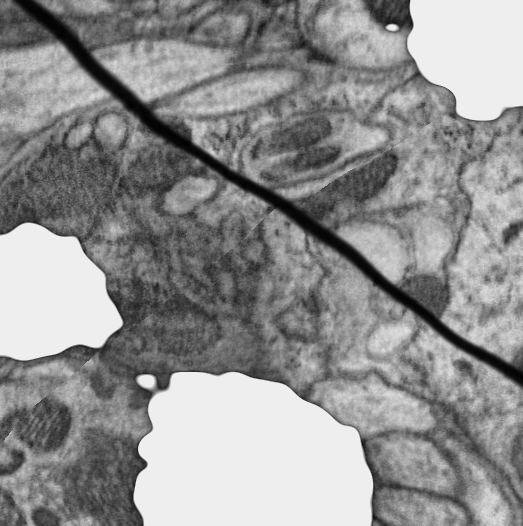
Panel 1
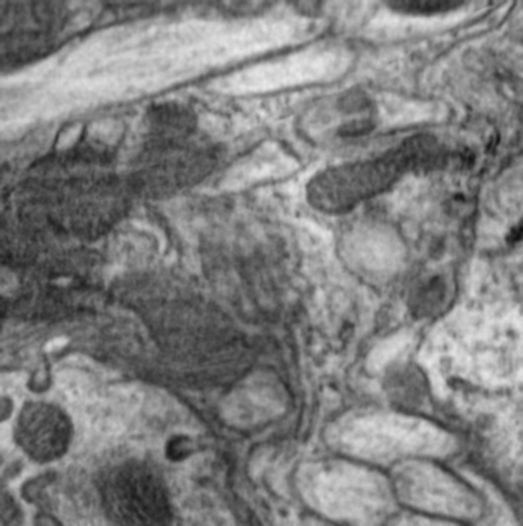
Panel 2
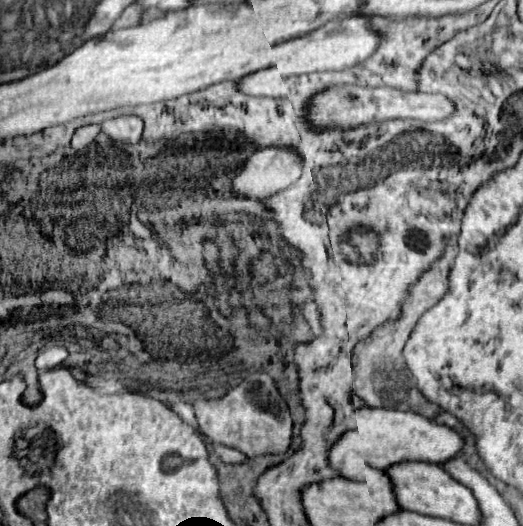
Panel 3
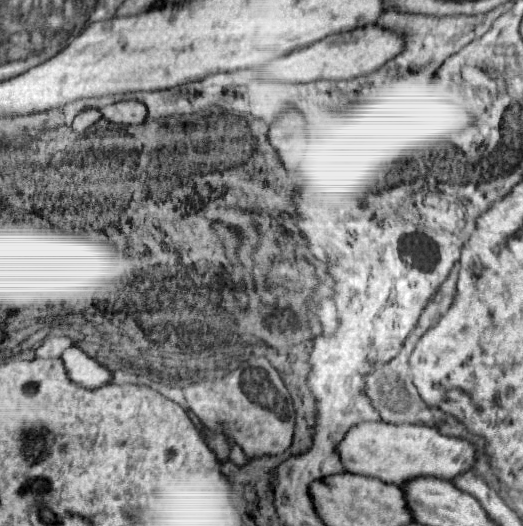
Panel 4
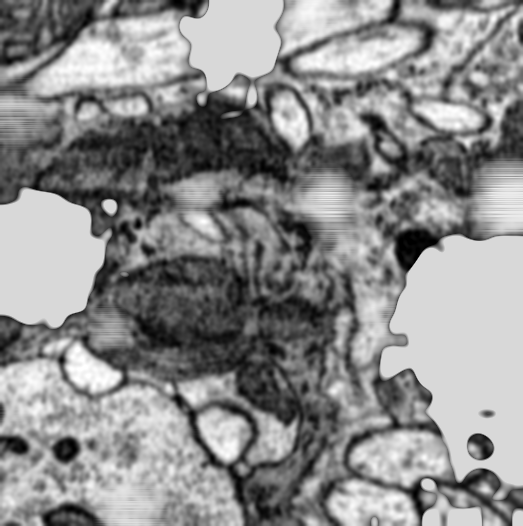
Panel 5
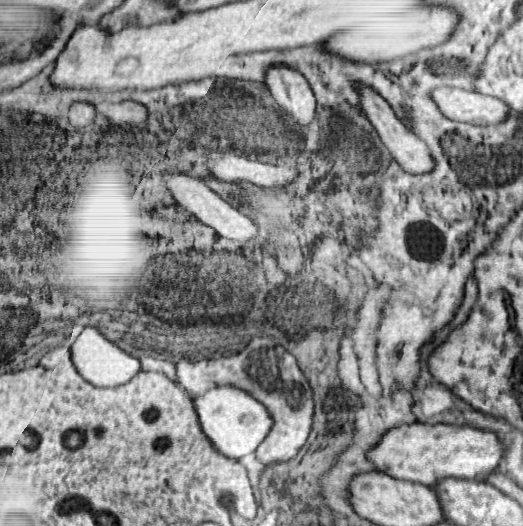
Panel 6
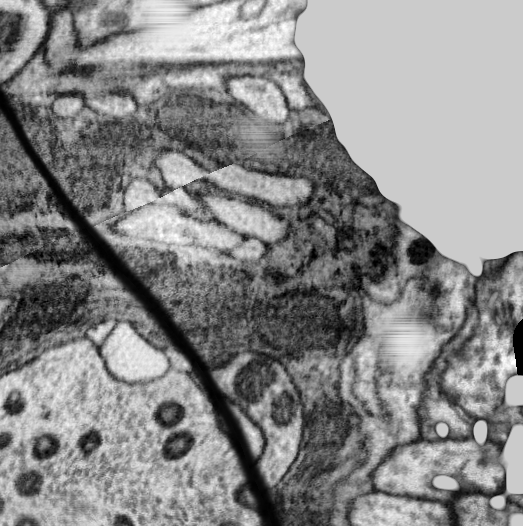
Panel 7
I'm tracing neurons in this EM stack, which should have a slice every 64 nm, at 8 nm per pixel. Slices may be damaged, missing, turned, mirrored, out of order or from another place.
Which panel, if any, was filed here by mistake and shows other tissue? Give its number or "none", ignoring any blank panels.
none

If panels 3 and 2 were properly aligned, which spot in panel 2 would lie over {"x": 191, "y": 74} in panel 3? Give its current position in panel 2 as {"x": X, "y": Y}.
{"x": 178, "y": 69}

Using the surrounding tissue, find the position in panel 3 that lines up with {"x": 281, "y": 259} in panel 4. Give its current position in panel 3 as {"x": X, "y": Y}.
{"x": 283, "y": 269}

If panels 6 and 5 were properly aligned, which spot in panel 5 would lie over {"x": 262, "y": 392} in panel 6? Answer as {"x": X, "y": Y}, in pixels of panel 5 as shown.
{"x": 255, "y": 403}

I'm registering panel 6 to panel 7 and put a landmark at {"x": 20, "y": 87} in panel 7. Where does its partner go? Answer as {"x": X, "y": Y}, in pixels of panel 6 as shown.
{"x": 38, "y": 86}

